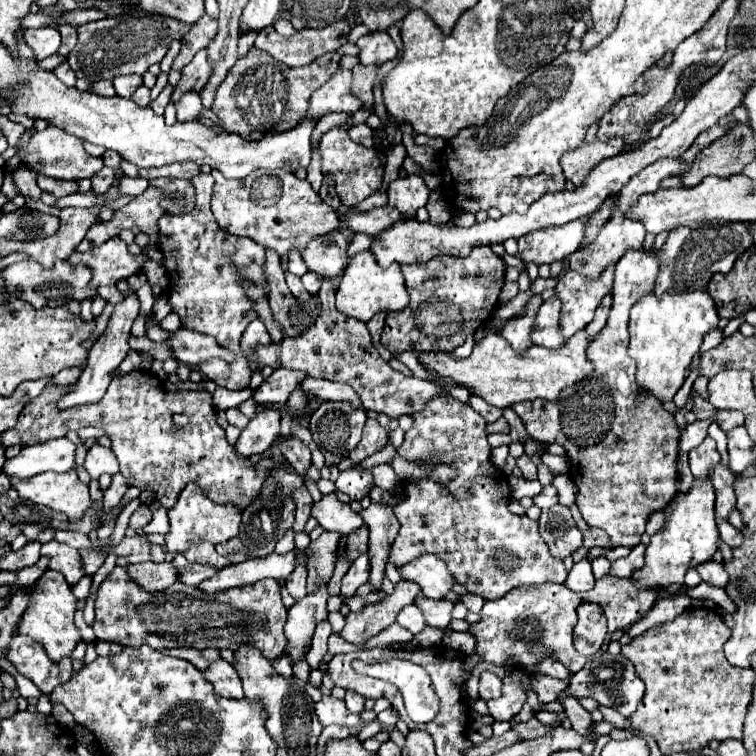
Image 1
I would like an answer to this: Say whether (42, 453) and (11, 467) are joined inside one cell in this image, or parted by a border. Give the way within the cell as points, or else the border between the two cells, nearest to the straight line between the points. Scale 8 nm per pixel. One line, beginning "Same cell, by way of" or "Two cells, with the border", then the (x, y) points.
Same cell, by way of (27, 461)

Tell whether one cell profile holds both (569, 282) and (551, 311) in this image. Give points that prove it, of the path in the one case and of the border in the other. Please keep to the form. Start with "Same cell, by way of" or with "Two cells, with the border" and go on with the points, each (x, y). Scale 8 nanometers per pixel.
Two cells, with the border (556, 295), (557, 298), (559, 298), (559, 300), (562, 302), (560, 323), (561, 334), (563, 334), (563, 336), (568, 339)

